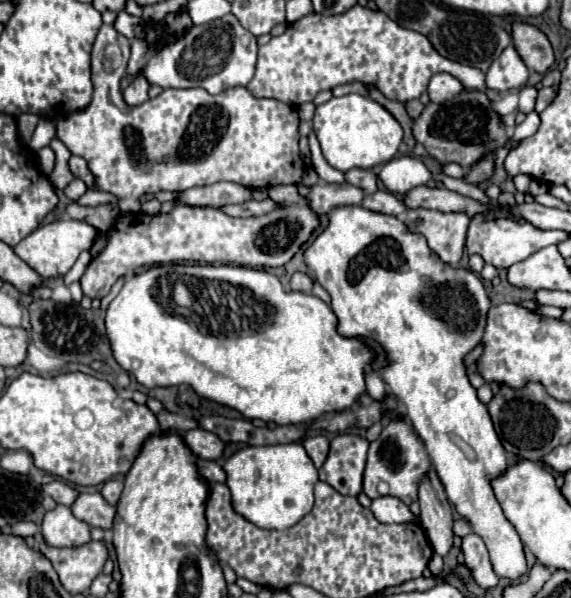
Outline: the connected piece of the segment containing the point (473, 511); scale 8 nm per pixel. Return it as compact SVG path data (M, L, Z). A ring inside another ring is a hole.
M358 205L330 209L326 229L304 251L304 263L312 269L316 281L330 293L330 307L338 317L340 335L372 339L384 349L386 365L380 373L390 385L392 395L404 407L418 437L424 441L426 453L446 489L448 501L470 523L472 533L484 541L494 573L510 581L520 579L528 571L524 545L508 519L504 519L502 507L490 485L508 469L506 451L494 431L486 405L478 401L476 389L470 385L462 365L464 355L478 345L480 335L484 333L486 313L492 307L482 281L468 269L440 263L424 239L412 235L398 217L374 213Z

